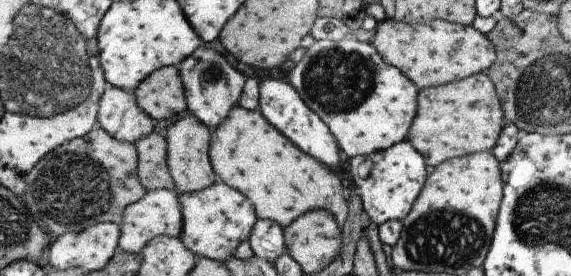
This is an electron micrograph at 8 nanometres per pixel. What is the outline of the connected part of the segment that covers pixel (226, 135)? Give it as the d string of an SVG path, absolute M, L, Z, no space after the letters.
M237 103L215 128L209 130L209 162L217 180L228 185L249 199L257 218L277 223L281 228L293 219L310 210L321 209L330 212L338 228L346 221L347 201L343 197L341 183L334 172L315 159L302 153L289 139L286 139L266 118L256 110L247 110Z

